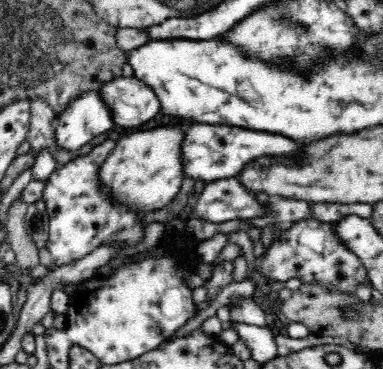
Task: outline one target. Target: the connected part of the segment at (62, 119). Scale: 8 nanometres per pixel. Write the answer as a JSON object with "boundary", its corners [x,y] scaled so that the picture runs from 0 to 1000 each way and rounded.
{"boundary":[[[222,247],[149,312],[138,347],[151,393],[196,415],[243,371],[298,355],[300,344],[292,304],[261,247]]]}

